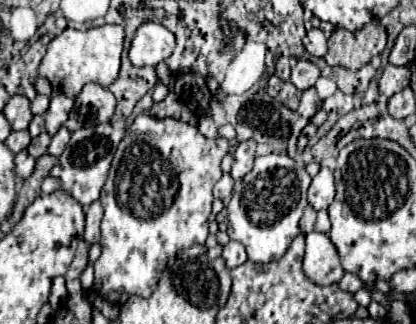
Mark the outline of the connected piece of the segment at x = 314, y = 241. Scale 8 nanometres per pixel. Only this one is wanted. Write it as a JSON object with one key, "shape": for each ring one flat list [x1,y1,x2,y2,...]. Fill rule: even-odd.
{"shape":[[310,232,306,234,306,256,304,256,304,274,314,282,314,284,320,284,320,286,328,286,328,284,336,284,344,270,340,268,340,258,336,256,336,248,334,244,330,242,330,238,326,234,320,234,320,232]]}

